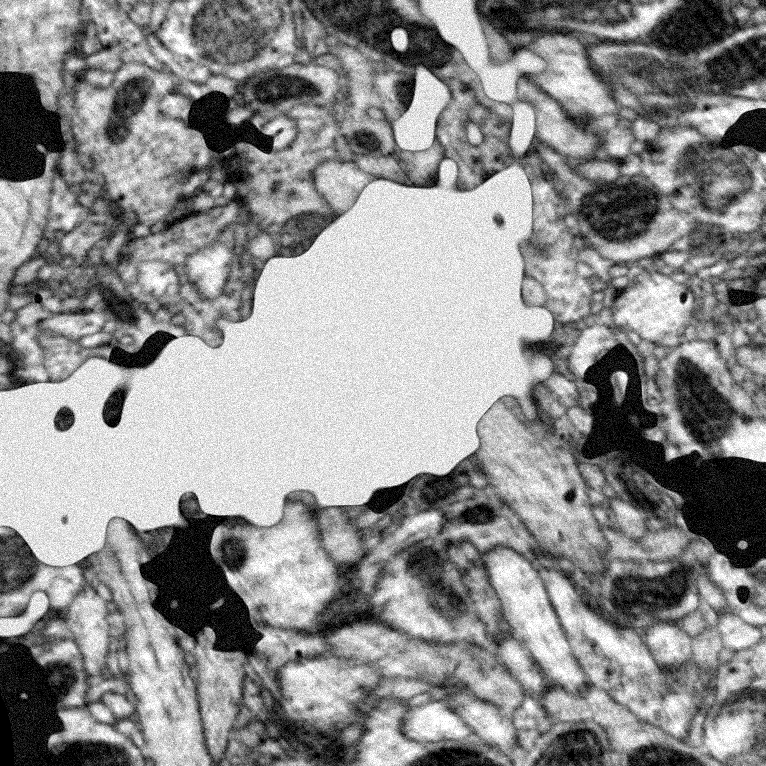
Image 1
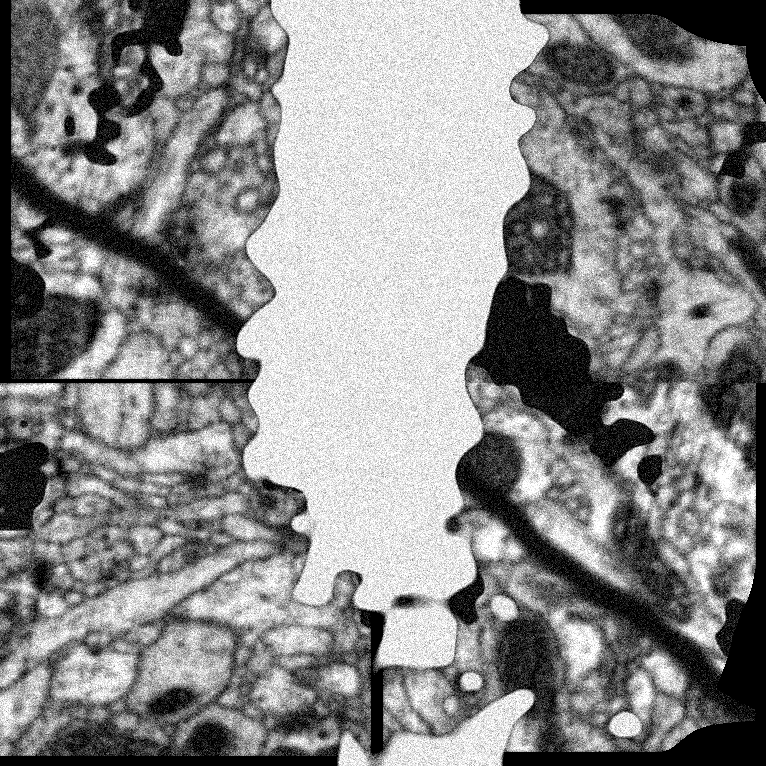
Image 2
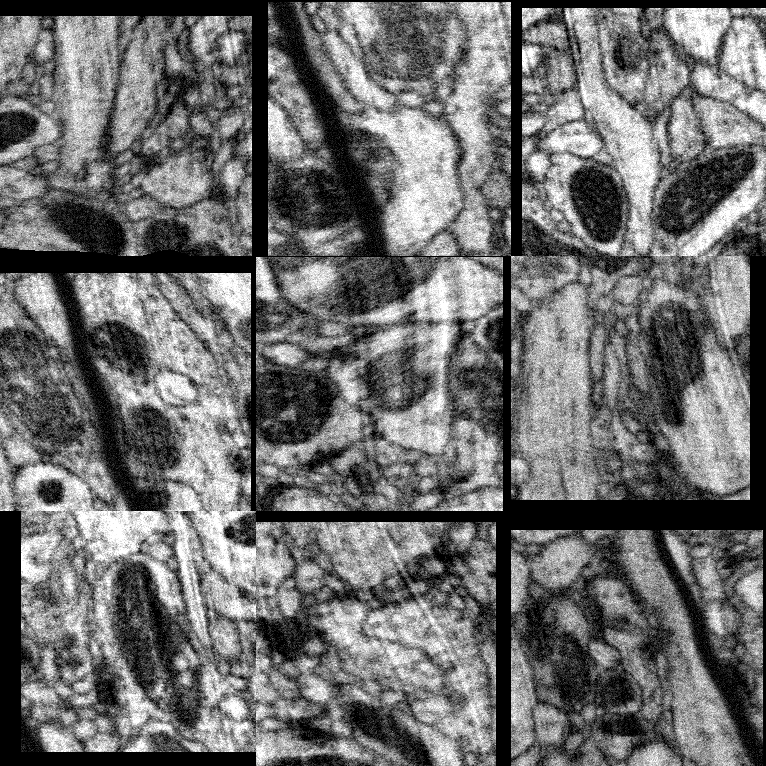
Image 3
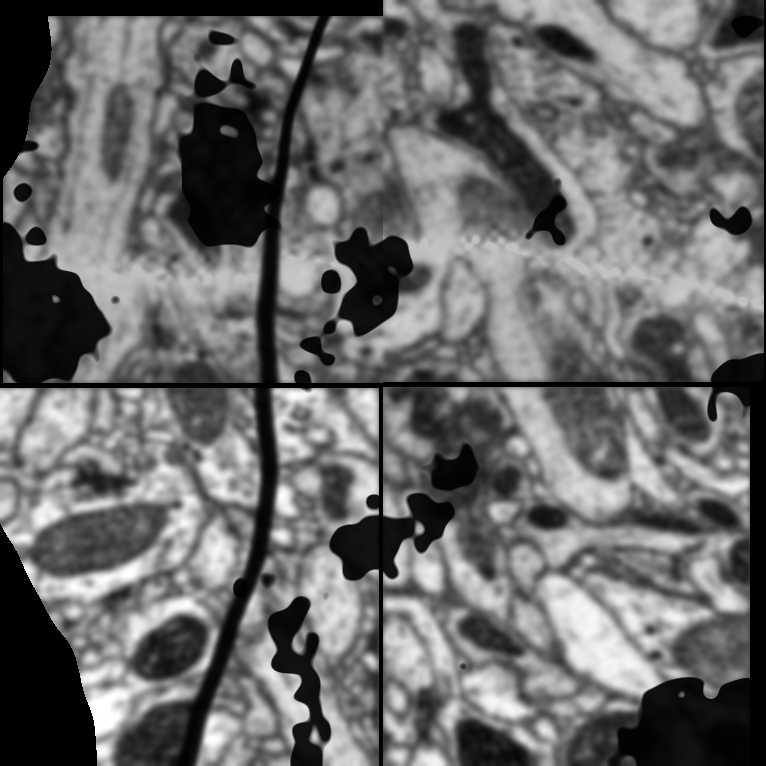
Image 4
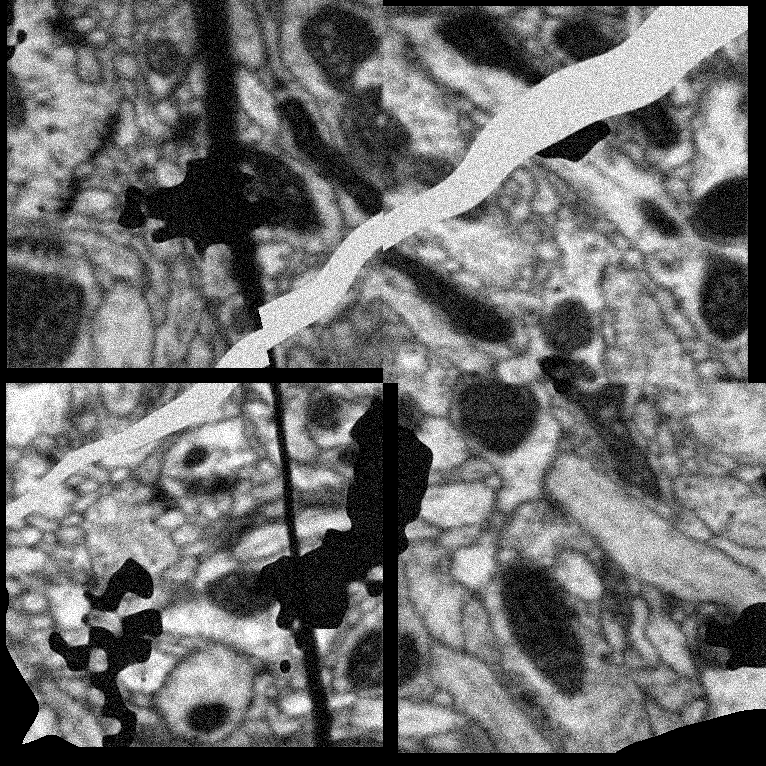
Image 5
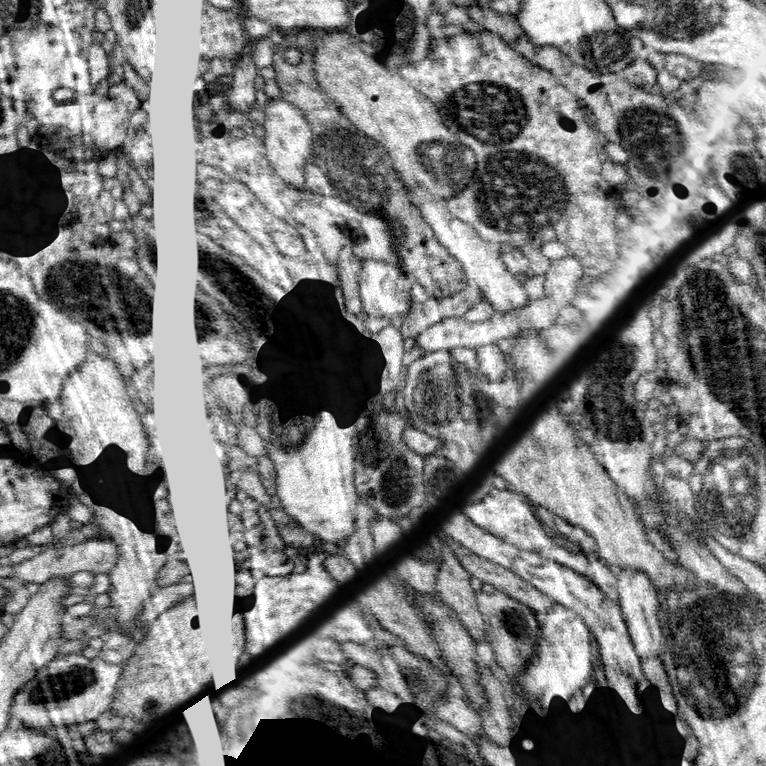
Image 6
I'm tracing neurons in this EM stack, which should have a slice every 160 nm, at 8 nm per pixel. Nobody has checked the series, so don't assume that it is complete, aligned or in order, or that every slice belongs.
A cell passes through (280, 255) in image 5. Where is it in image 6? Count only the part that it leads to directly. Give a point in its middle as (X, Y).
(383, 290)

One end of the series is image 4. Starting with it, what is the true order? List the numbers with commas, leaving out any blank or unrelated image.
4, 1, 3, 6, 2, 5

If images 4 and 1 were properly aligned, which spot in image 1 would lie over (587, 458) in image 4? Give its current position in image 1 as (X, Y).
(529, 455)

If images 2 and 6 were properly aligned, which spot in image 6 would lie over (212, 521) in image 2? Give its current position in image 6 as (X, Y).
(236, 542)

